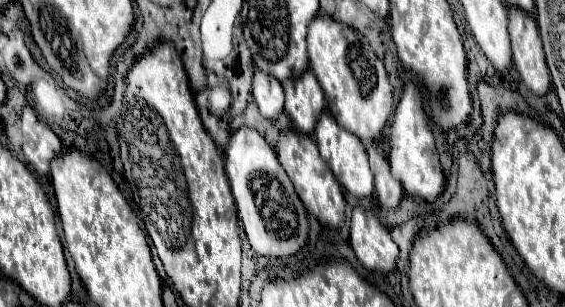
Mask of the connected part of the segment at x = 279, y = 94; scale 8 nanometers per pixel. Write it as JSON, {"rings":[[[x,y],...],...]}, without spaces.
{"rings":[[[254,68],[252,96],[254,96],[254,102],[258,104],[264,118],[274,120],[284,108],[282,84],[274,76],[270,76],[270,74],[266,74],[266,72],[258,70],[258,68]]]}

